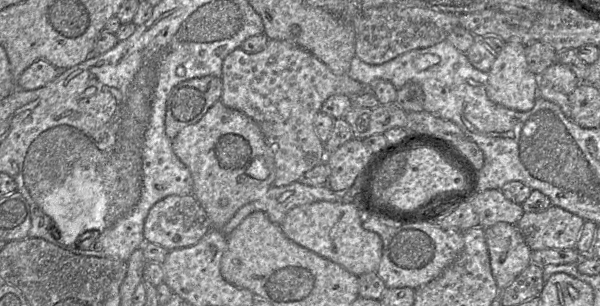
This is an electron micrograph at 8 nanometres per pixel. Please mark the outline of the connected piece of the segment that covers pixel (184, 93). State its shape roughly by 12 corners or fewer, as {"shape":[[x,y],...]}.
{"shape":[[204,76],[173,88],[165,115],[171,140],[219,100],[222,79]]}

